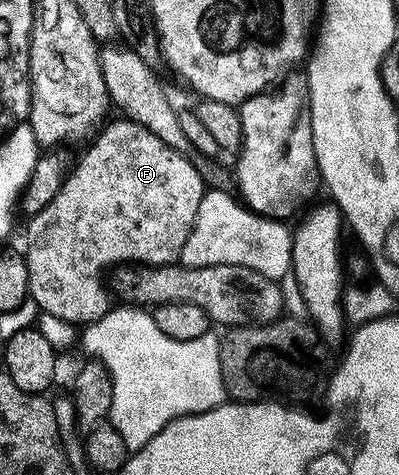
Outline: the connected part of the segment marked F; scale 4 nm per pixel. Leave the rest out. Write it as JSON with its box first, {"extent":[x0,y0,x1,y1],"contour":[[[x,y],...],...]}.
{"extent":[23,120,206,327],"contour":[[[119,120],[112,122],[110,125],[105,124],[91,138],[91,141],[93,140],[92,146],[81,155],[80,162],[77,165],[75,162],[71,166],[68,176],[64,178],[62,187],[58,191],[58,195],[54,195],[54,199],[50,199],[50,203],[46,203],[46,207],[42,207],[42,211],[38,211],[38,215],[34,215],[27,222],[28,249],[25,248],[23,254],[24,262],[28,265],[28,295],[31,304],[36,304],[36,309],[39,312],[57,316],[58,319],[66,320],[75,327],[87,327],[92,322],[97,321],[99,317],[105,317],[108,314],[110,289],[106,284],[106,274],[113,267],[129,263],[138,265],[171,265],[179,262],[182,247],[186,243],[186,239],[194,227],[194,219],[198,215],[198,203],[202,203],[206,192],[204,176],[202,176],[195,164],[192,166],[191,156],[174,151],[174,147],[162,143],[162,139],[158,139],[158,135],[146,131],[146,127],[142,127],[137,121]]]}

